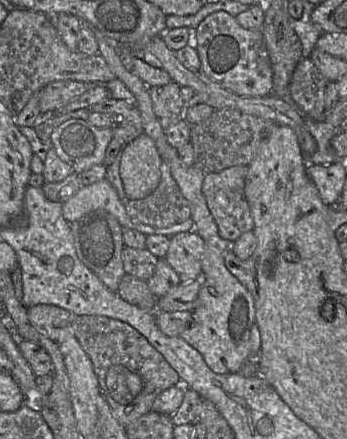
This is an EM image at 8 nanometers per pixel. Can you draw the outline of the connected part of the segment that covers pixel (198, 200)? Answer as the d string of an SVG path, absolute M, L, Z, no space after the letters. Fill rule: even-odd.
M94 30L94 35L99 47L98 54L104 58L116 78L123 82L136 98L142 118L143 133L154 141L162 160L168 162L173 178L191 205L194 231L205 242L200 277L202 286L197 304L191 311L192 322L179 336L203 356L206 364L214 373L239 373L251 354L250 330L255 323L255 303L248 289L225 266L224 256L231 250L232 243L221 238L217 224L207 206L202 192L205 173L197 166L187 166L180 160L178 149L169 143L165 130L155 116L148 87L138 76L127 71L122 65L114 46L114 42L117 41L108 39L98 30Z

